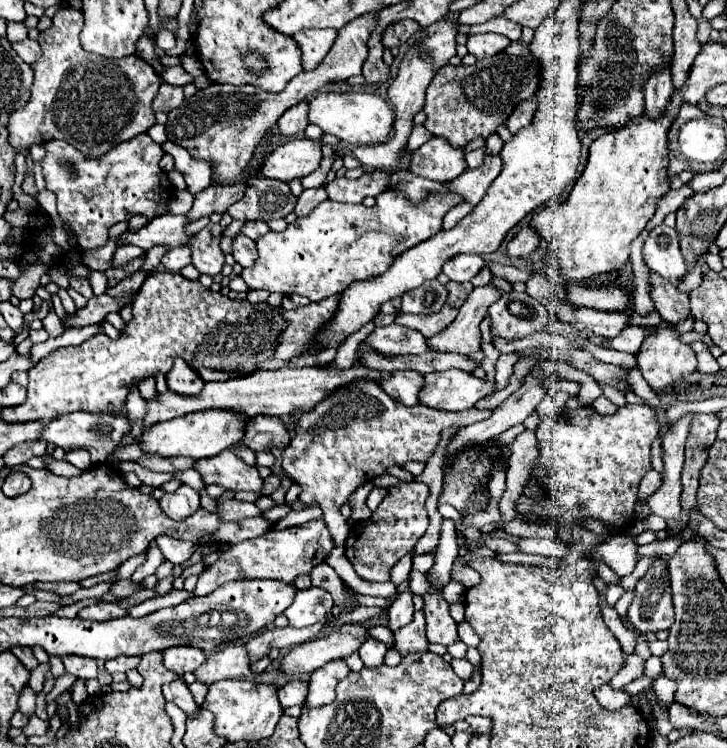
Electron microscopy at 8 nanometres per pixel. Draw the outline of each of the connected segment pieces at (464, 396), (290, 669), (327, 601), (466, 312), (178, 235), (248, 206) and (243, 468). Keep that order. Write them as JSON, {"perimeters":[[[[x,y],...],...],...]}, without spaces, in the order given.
{"perimeters":[[[[445,370],[439,374],[431,372],[425,374],[423,390],[419,390],[419,402],[447,412],[467,410],[473,408],[477,400],[487,396],[493,390],[493,384],[493,378],[485,382],[463,370]]],[[[345,624],[323,638],[309,640],[285,654],[281,670],[287,674],[311,674],[331,660],[351,656],[369,638],[369,628],[361,624]]],[[[313,586],[295,594],[295,600],[285,610],[285,616],[289,618],[289,626],[307,628],[323,620],[331,608],[333,608],[331,594],[325,588]]],[[[487,284],[483,288],[475,288],[467,302],[459,308],[459,314],[451,326],[429,338],[429,346],[437,352],[457,352],[457,354],[473,354],[479,350],[481,332],[479,322],[487,314],[487,308],[497,302],[501,294],[495,286]]],[[[163,214],[159,218],[153,218],[147,226],[143,226],[137,232],[125,230],[123,234],[119,234],[115,238],[115,244],[133,244],[139,246],[143,250],[151,250],[153,246],[167,246],[167,248],[175,248],[175,246],[183,246],[189,242],[189,238],[185,236],[185,226],[187,226],[187,216],[171,216],[171,214]]],[[[255,176],[247,190],[245,196],[235,202],[227,214],[233,220],[277,220],[285,218],[291,214],[297,206],[297,198],[293,196],[289,184],[279,182],[279,180],[269,180],[263,176]]],[[[223,450],[223,454],[197,460],[197,472],[205,484],[221,484],[227,490],[251,490],[263,496],[263,478],[257,466],[245,464],[239,456]]]]}

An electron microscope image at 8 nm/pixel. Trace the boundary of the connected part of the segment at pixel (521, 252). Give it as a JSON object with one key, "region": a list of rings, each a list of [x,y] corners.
{"region":[[[527,224],[523,226],[515,238],[507,244],[507,254],[511,258],[525,258],[531,254],[535,248],[539,248],[539,234],[535,234],[535,226]]]}

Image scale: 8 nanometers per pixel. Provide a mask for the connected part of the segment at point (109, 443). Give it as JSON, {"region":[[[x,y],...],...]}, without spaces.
{"region":[[[73,412],[73,414],[65,414],[59,416],[55,420],[51,420],[39,440],[43,442],[53,442],[55,446],[61,446],[65,452],[75,450],[75,448],[83,448],[89,452],[91,462],[93,464],[101,464],[107,460],[107,456],[111,454],[111,450],[121,442],[121,438],[129,432],[129,422],[125,416],[113,416],[113,414],[89,414],[89,412]]]}

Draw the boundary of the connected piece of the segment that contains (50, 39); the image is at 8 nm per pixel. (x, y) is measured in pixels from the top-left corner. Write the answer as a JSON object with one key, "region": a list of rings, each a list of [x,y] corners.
{"region":[[[63,4],[61,10],[53,16],[51,28],[39,34],[43,56],[31,66],[35,72],[35,82],[31,86],[31,100],[25,108],[15,110],[15,114],[11,114],[7,126],[9,142],[15,148],[27,150],[33,144],[39,144],[39,140],[41,142],[65,140],[71,146],[75,146],[85,158],[99,158],[119,142],[125,142],[141,132],[147,132],[149,126],[155,124],[151,100],[155,98],[161,84],[157,72],[137,54],[115,60],[115,66],[111,66],[111,60],[103,60],[101,56],[85,52],[79,44],[81,26],[83,26],[83,12],[71,8],[69,4]]]}

